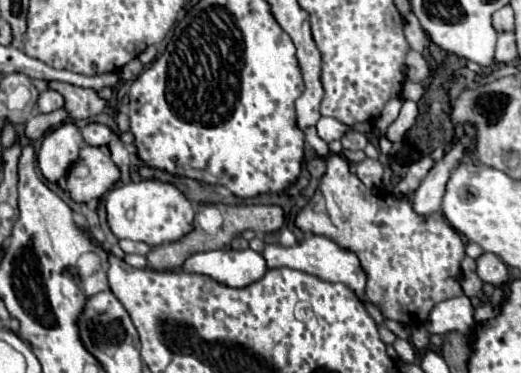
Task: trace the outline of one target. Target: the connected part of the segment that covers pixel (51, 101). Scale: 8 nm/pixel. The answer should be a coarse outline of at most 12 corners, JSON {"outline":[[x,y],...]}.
{"outline":[[57,90],[39,94],[39,112],[63,108],[65,100]]}

